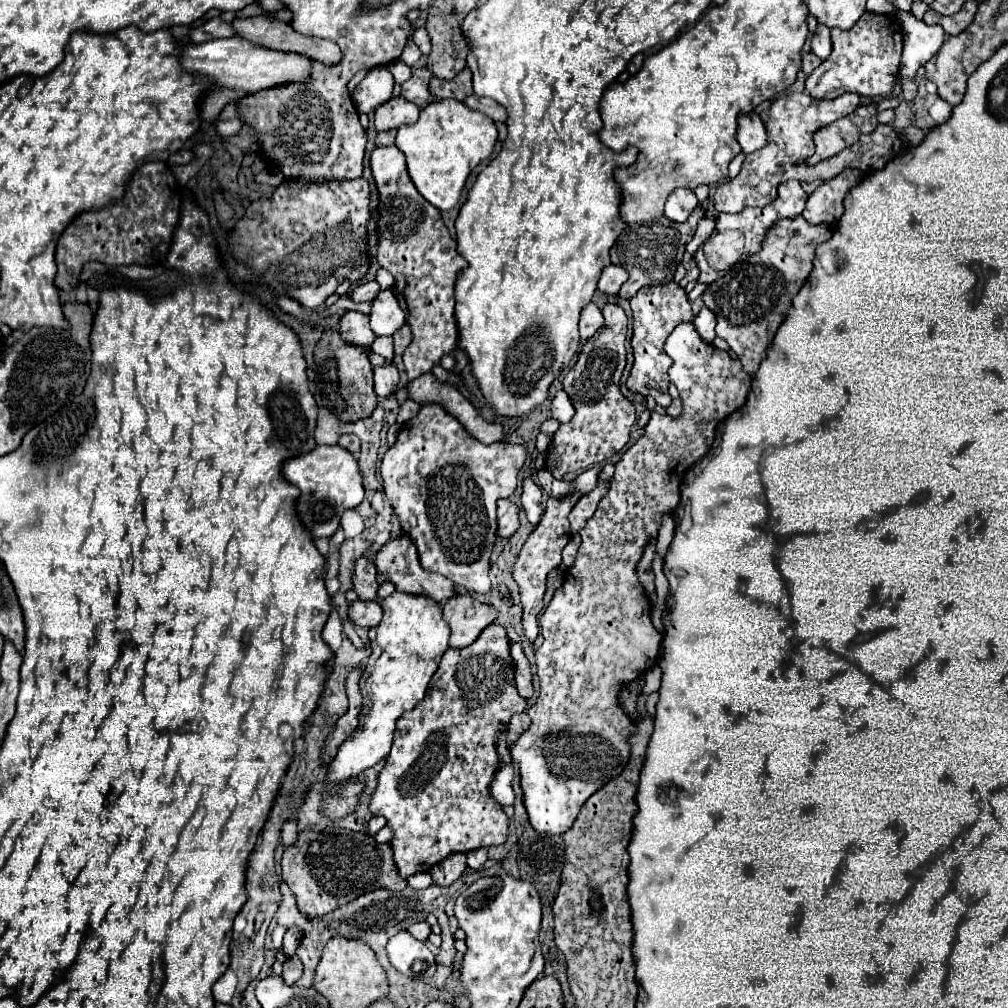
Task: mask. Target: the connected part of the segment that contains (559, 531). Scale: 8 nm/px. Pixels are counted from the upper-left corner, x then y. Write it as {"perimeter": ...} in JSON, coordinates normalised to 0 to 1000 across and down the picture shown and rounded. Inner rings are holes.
{"perimeter":[[[565,488],[558,494],[544,494],[544,502],[542,508],[538,512],[538,518],[532,522],[532,526],[524,532],[522,540],[518,542],[518,548],[514,550],[512,562],[510,562],[510,575],[516,581],[516,591],[518,591],[518,601],[520,601],[520,611],[518,611],[518,621],[520,621],[520,629],[526,637],[530,637],[530,633],[534,631],[536,623],[534,623],[534,611],[540,605],[538,593],[542,587],[542,573],[544,569],[554,563],[554,560],[558,558],[558,544],[565,538],[565,520],[563,520],[563,510],[569,504],[569,500],[575,496],[575,488]]]}

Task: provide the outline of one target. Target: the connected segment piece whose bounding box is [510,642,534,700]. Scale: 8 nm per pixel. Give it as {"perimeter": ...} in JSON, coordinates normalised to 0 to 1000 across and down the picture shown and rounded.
{"perimeter":[[[508,637],[508,653],[512,657],[512,679],[514,679],[514,687],[518,692],[526,692],[530,688],[530,681],[528,681],[528,663],[526,663],[526,657],[524,653],[520,651],[518,647],[518,641]]]}

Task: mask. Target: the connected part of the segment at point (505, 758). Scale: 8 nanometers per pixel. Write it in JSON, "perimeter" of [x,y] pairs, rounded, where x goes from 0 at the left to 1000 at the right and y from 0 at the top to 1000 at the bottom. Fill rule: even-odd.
{"perimeter":[[[498,720],[498,728],[494,728],[494,750],[496,750],[496,762],[506,758],[506,746],[502,744],[502,720]]]}

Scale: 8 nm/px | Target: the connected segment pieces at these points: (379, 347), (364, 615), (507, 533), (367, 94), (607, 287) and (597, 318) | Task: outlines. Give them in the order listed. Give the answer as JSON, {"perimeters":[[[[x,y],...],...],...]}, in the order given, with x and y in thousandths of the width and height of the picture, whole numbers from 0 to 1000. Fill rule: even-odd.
{"perimeters":[[[[373,335],[371,341],[367,343],[367,347],[371,351],[377,351],[381,353],[383,357],[389,357],[391,355],[391,345],[389,345],[389,335]]],[[[355,595],[347,601],[347,607],[345,607],[345,613],[347,617],[351,617],[353,621],[363,621],[363,623],[371,623],[375,621],[377,613],[379,613],[379,603],[375,597],[361,597],[361,595]]],[[[505,495],[494,496],[493,518],[494,532],[506,534],[506,532],[516,524],[516,516],[514,516],[514,502]]],[[[375,65],[375,67],[369,67],[367,73],[351,87],[349,99],[355,111],[365,113],[389,95],[389,87],[391,87],[389,73],[381,65]]],[[[605,262],[603,266],[599,266],[595,278],[593,278],[593,288],[601,294],[611,294],[615,284],[623,278],[623,270],[617,264]]],[[[585,300],[579,308],[577,308],[577,315],[575,315],[575,335],[577,337],[585,337],[599,321],[599,315],[597,315],[597,310],[595,306]]]]}

